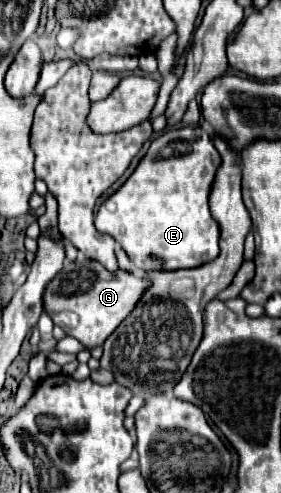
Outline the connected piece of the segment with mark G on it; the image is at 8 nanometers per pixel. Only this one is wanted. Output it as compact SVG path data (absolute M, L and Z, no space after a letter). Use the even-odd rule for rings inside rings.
M92 259L66 261L62 273L46 287L44 311L50 313L52 321L60 325L66 335L76 337L86 347L102 345L110 333L130 315L140 297L150 289L150 279L146 273L138 275L134 271L108 271L104 265Z

